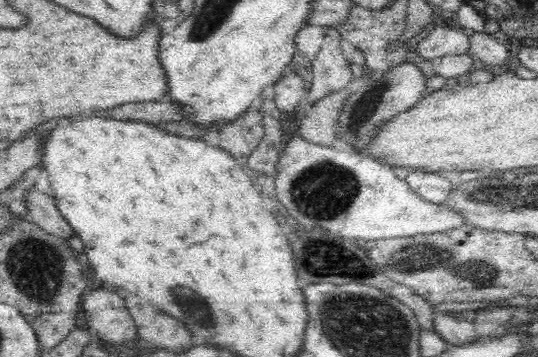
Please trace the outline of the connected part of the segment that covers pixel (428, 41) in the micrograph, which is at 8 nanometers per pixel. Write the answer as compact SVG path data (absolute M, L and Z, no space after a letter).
M450 19L449 26L440 27L431 25L421 37L416 39L414 45L418 51L418 54L426 60L445 55L468 55L471 54L471 43L468 33L469 32L464 29L452 28Z

